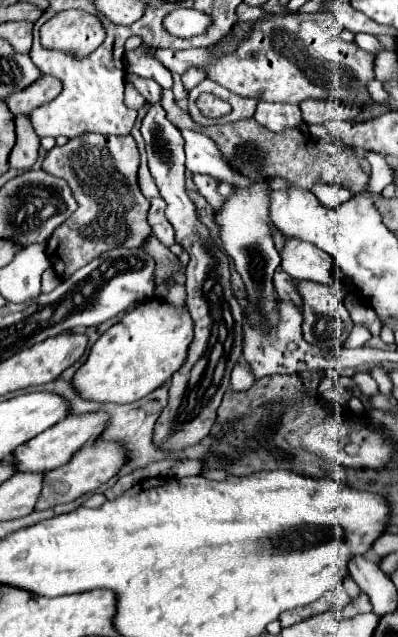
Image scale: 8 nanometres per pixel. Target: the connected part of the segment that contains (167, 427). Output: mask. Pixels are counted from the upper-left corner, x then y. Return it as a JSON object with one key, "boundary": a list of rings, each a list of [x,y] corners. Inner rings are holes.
{"boundary":[[[134,73],[126,75],[126,81],[152,105],[150,113],[142,121],[148,167],[152,171],[152,177],[156,179],[160,195],[168,203],[166,217],[176,231],[176,239],[190,255],[190,263],[186,267],[186,307],[194,319],[194,341],[190,345],[186,363],[178,369],[176,375],[172,375],[170,401],[156,421],[154,431],[154,443],[160,449],[184,449],[200,443],[212,431],[222,395],[230,387],[230,373],[242,355],[244,317],[230,285],[230,259],[212,241],[210,231],[200,223],[196,207],[186,195],[184,141],[182,133],[166,119],[166,111],[160,105],[162,87],[156,81],[136,77]],[[192,367],[204,367],[204,373],[196,381],[192,381]]]}

